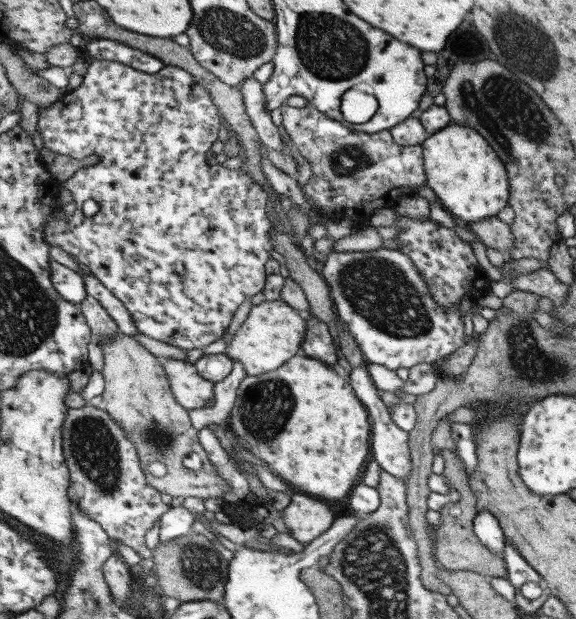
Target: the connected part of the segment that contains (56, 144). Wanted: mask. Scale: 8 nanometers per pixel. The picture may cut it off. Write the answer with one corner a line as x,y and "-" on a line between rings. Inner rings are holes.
88,60
89,67
78,88
68,91
60,101
53,103
47,110
37,107
36,129
42,138
43,147
51,150
56,156
67,155
76,160
85,159
89,155
99,157
99,162
95,165
82,167
74,177
61,182
61,188
63,187
71,193
77,203
77,208
73,216
67,216
60,210
49,215
47,224
45,224
45,241
51,247
59,247
69,256
73,255
78,261
88,266
97,279
100,279
107,289
110,289
115,297
118,297
126,305
141,333
184,350
207,347
225,335
225,331
231,325
239,307
253,295
261,293
265,287
265,277
268,275
265,265
271,259
271,251
275,250
275,244
273,244
275,224
271,218
273,214
269,212
269,192
263,186
259,186
259,182
254,181
254,178
250,177
245,169
235,171
227,169
221,162
216,165
209,163
207,151
219,139
222,115
218,106
213,102
211,93
199,84
189,71
181,67
167,66
152,75
119,61
-
87,199
93,199
98,203
99,211
95,215
85,216
83,213
83,203

